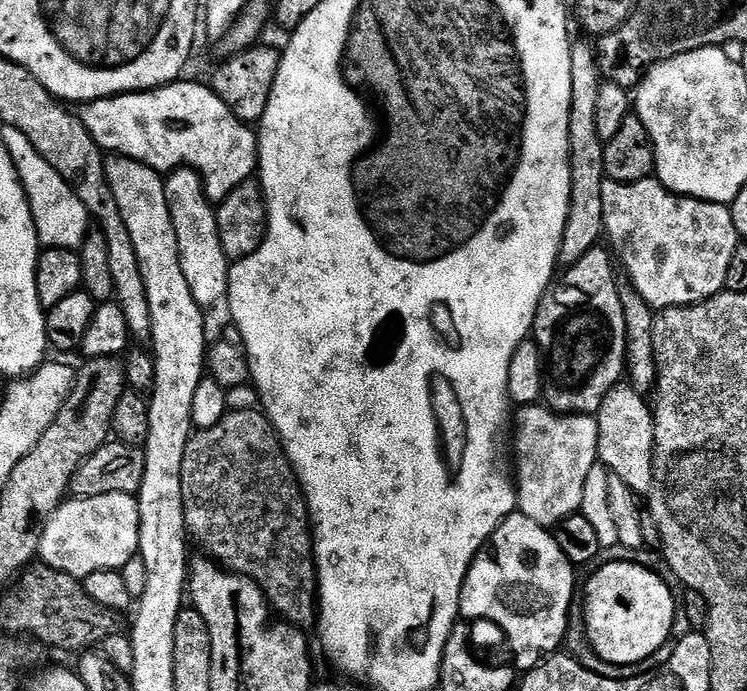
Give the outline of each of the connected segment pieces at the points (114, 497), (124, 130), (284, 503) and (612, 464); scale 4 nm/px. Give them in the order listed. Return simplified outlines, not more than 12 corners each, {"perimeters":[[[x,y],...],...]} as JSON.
{"perimeters":[[[135,495],[68,498],[38,556],[72,577],[137,555]],[[207,83],[90,100],[101,153],[189,169],[212,202],[256,168],[257,133]],[[263,411],[185,446],[187,535],[311,625],[309,514]],[[635,387],[595,413],[597,459],[637,497],[656,481],[656,421]]]}

